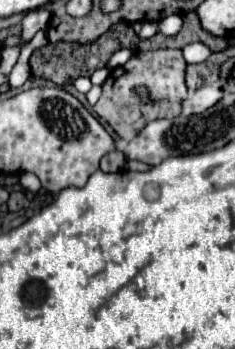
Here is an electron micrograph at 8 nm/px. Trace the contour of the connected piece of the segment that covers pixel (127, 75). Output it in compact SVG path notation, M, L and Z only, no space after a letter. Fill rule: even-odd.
M148 50L148 52L136 52L124 66L118 66L110 72L106 82L102 84L102 98L92 106L94 112L104 118L112 130L124 138L132 140L148 122L158 118L176 118L180 114L180 102L186 98L186 60L182 56L182 50ZM146 82L150 92L156 92L156 98L162 102L156 102L154 106L140 104L140 100L134 96L132 88Z

